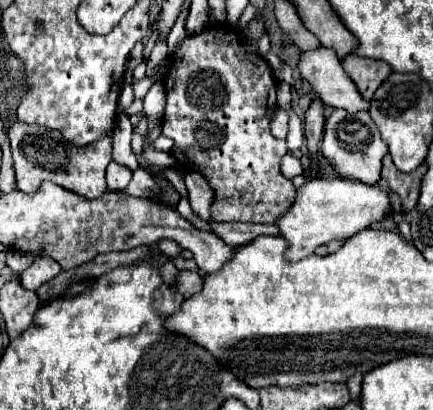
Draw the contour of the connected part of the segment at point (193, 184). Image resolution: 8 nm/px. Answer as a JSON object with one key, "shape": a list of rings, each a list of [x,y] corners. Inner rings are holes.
{"shape":[[[189,171],[185,175],[185,185],[187,185],[187,191],[189,191],[189,201],[191,201],[193,211],[205,223],[211,223],[209,205],[211,205],[211,199],[213,199],[213,189],[207,183],[207,179],[201,173],[197,173],[197,171]]]}

